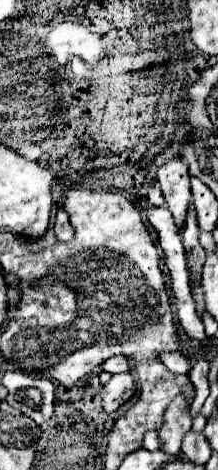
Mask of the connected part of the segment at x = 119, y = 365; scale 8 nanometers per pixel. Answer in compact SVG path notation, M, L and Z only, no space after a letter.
M113 356L109 360L103 362L103 370L109 374L119 374L119 372L129 372L131 364L127 360L127 356Z

